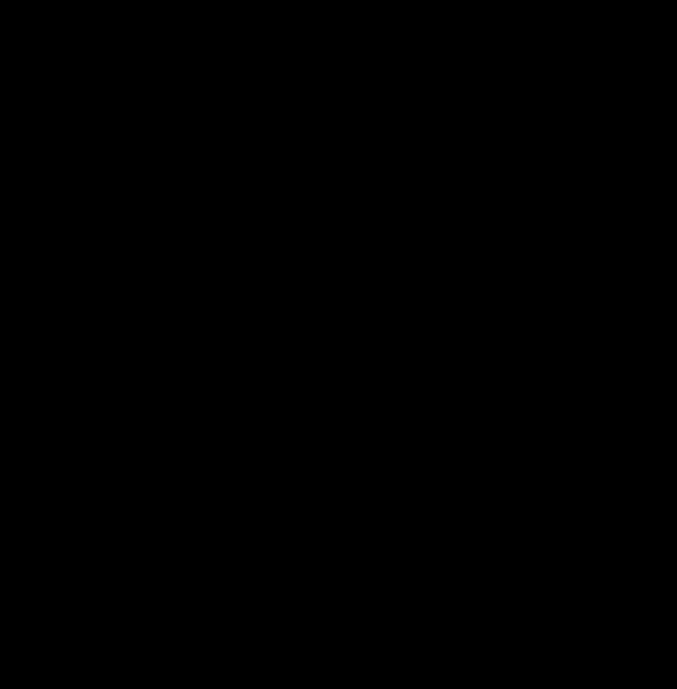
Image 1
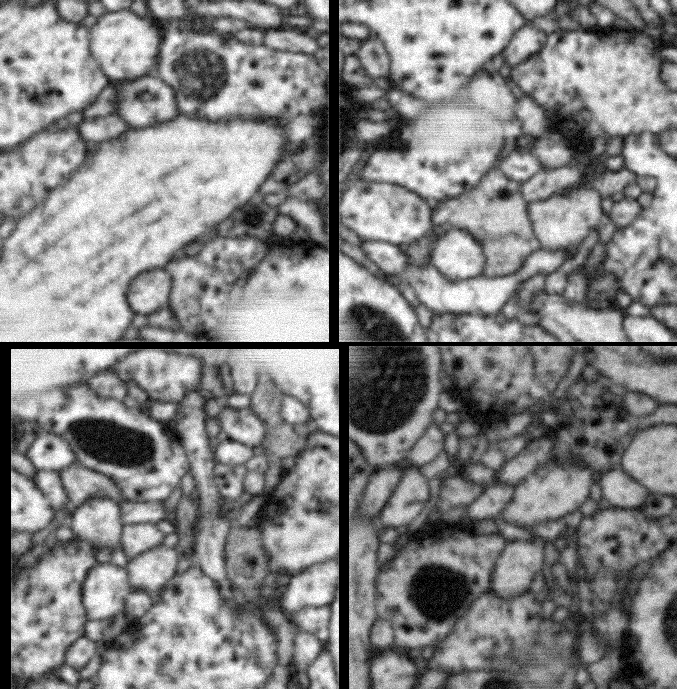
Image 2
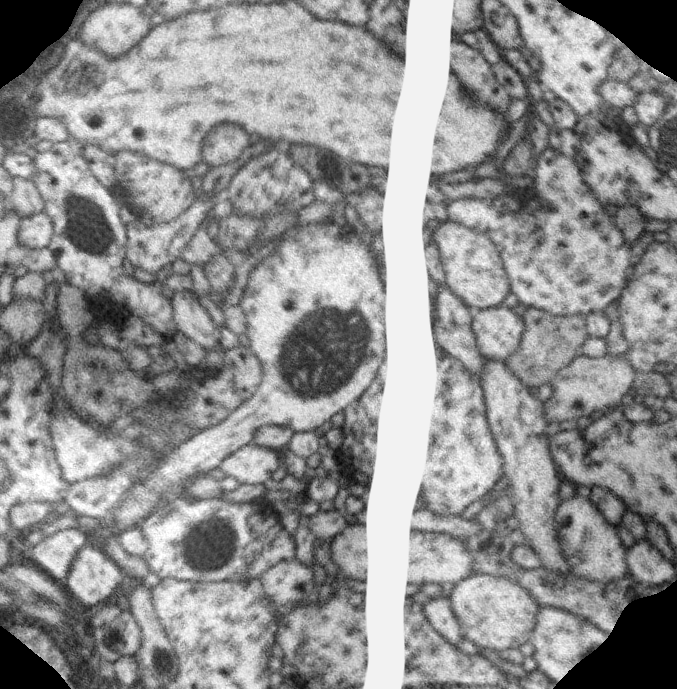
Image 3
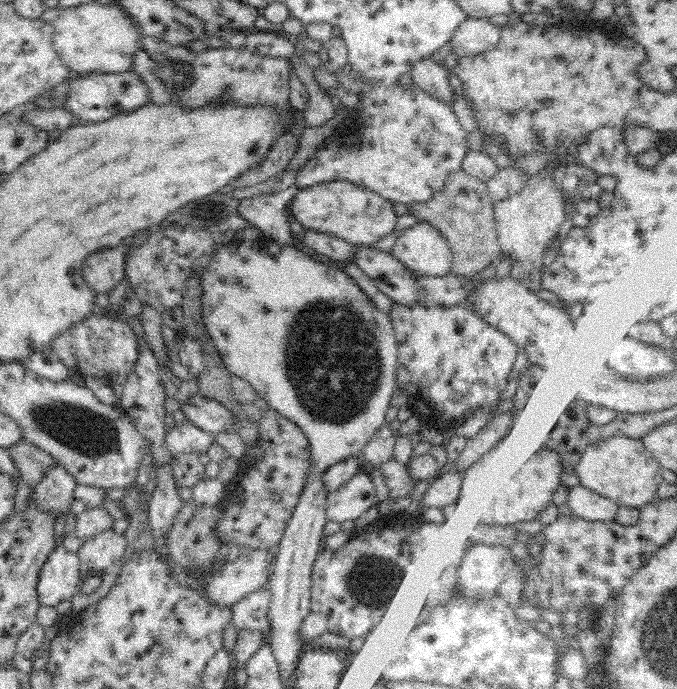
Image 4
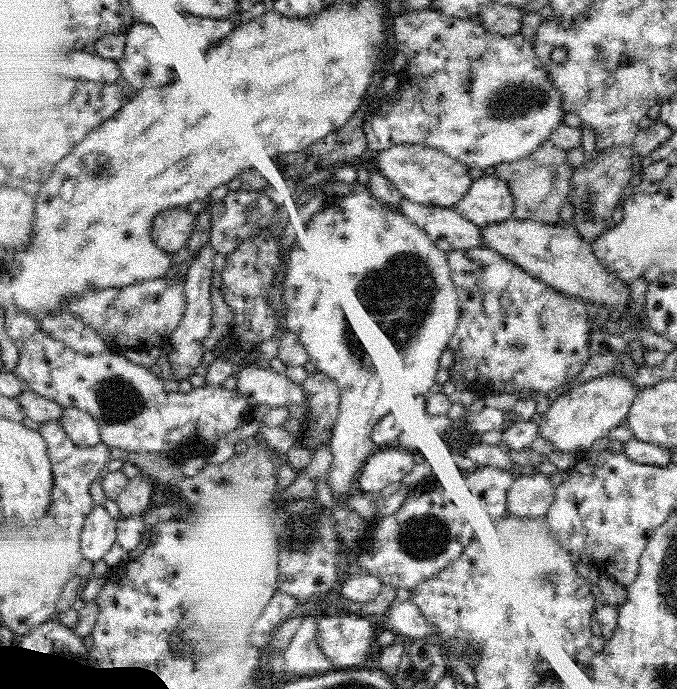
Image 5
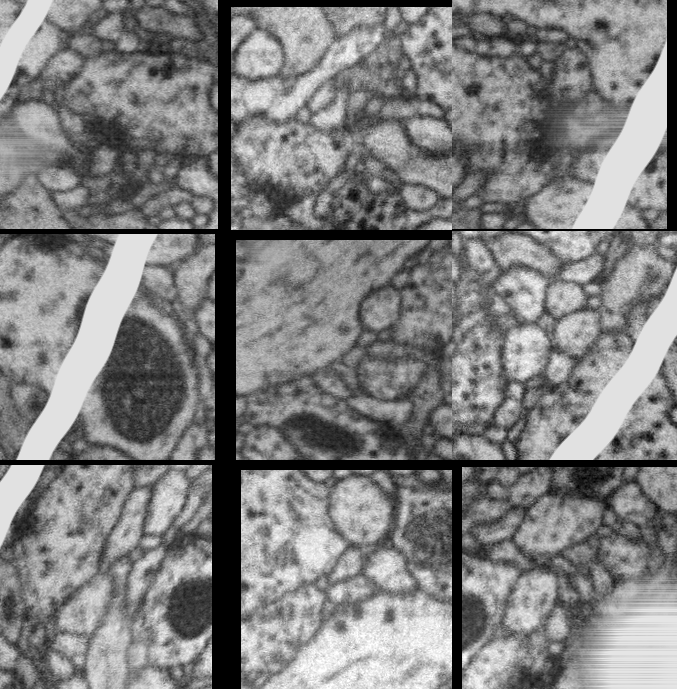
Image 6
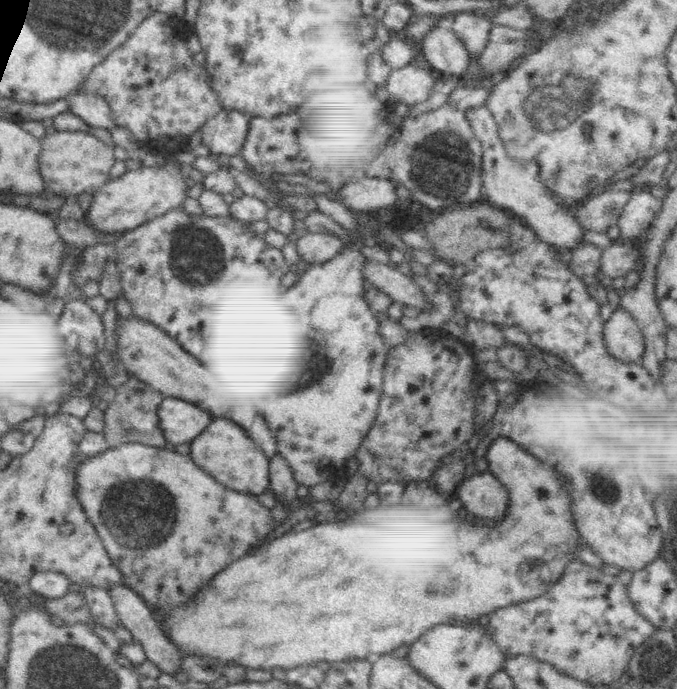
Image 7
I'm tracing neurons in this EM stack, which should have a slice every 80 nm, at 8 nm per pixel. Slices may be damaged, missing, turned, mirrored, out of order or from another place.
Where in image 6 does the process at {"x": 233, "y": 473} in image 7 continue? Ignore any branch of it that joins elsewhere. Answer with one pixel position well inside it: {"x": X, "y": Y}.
{"x": 571, "y": 210}

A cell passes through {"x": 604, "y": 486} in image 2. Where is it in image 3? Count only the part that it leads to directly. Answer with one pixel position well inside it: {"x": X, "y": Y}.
{"x": 437, "y": 612}

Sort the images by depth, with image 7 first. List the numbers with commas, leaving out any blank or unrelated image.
7, 5, 3, 4, 2, 6

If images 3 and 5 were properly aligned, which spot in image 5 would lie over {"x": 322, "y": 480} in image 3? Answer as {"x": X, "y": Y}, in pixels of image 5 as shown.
{"x": 479, "y": 420}

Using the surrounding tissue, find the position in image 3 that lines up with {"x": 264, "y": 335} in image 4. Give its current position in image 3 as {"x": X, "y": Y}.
{"x": 287, "y": 307}

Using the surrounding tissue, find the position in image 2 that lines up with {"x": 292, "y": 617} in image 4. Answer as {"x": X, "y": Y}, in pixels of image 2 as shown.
{"x": 355, "y": 620}

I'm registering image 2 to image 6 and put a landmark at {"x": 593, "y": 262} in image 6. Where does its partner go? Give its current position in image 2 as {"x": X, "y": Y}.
{"x": 173, "y": 505}

